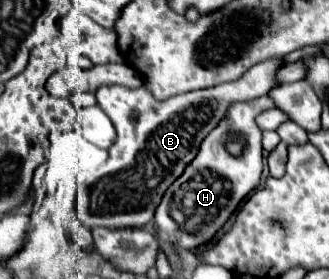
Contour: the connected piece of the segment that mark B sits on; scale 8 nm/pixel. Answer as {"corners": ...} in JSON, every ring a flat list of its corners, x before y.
{"corners":[[271,58,265,62,259,62,257,66,249,68,239,80,225,82,221,86,185,92,179,96,173,96,165,102,157,102,145,86,137,90,129,90,125,86,103,86,97,90,97,104,103,108,103,112,111,118,117,140,109,148,107,162,87,180,87,186,81,186,79,198,77,198,77,214,85,228,139,228,153,220,155,210,165,194,165,190,183,174,185,166,195,158,201,140,227,116,227,110,235,102,247,102,255,100,259,96,265,96,275,86,275,70,281,66,281,58]]}

